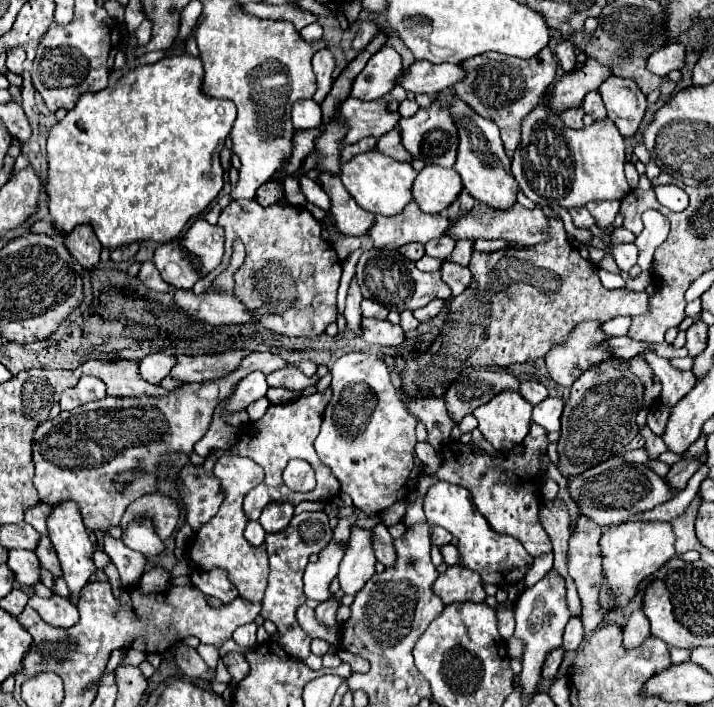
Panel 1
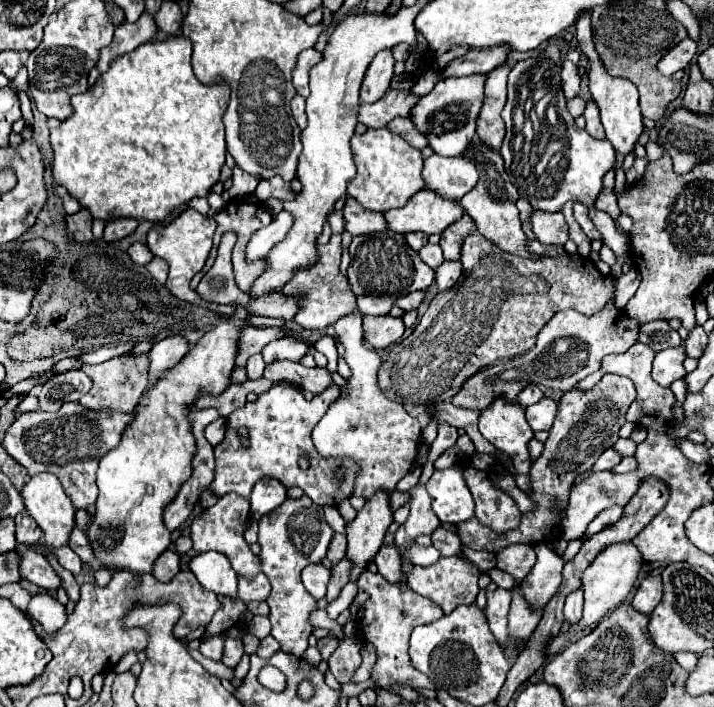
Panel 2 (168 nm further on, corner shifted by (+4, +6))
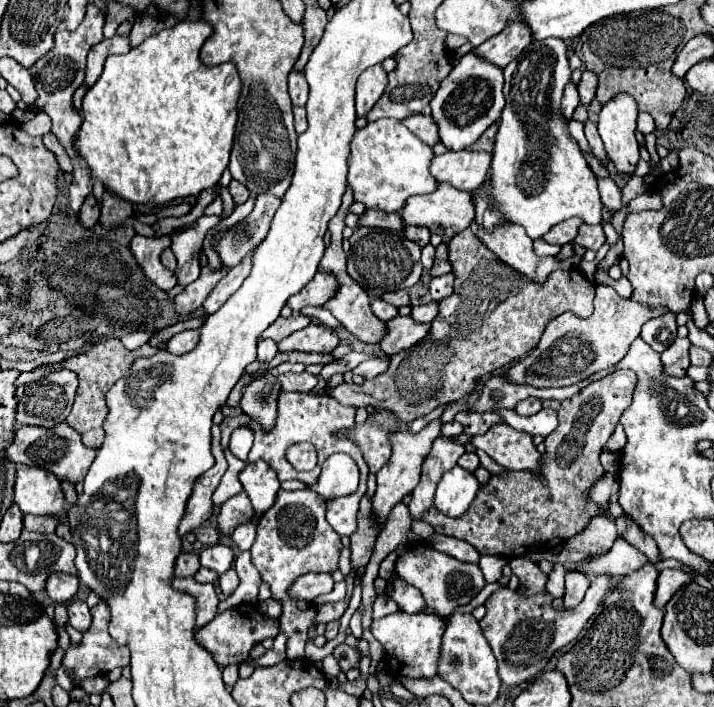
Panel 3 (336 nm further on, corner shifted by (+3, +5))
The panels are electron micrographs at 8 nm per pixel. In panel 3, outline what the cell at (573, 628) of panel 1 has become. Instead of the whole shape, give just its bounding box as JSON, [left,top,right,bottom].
[564,573,590,607]

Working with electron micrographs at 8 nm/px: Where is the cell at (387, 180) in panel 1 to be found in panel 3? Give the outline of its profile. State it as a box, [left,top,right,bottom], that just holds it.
[348,119,438,213]

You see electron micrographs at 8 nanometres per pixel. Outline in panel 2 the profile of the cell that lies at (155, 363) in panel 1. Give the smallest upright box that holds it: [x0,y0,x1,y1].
[149,336,189,376]

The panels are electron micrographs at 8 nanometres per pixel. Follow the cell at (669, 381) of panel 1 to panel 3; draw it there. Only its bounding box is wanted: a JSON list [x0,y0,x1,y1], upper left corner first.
[662,337,690,377]

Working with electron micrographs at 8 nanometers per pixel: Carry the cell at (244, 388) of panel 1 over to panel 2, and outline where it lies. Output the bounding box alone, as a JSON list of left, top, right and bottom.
[247,354,265,380]

